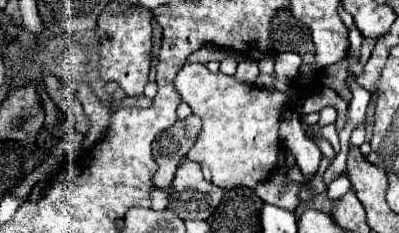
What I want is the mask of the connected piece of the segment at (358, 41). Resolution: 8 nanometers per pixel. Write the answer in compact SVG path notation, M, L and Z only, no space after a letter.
M349 27L350 47L354 49L353 56L348 58L349 62L359 62L362 40L363 37L361 33L355 27Z

